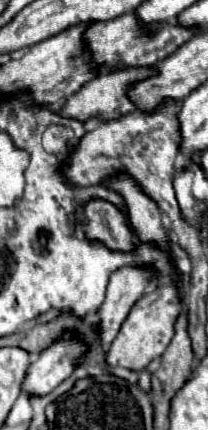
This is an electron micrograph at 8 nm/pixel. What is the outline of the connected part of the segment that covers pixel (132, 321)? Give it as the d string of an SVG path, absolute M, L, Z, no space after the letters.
M168 281L166 287L162 287L162 289L154 289L152 293L142 295L136 301L136 305L132 307L132 311L128 313L118 337L114 339L114 343L110 345L110 349L106 353L108 367L110 369L124 367L130 371L144 371L148 367L148 363L158 359L160 353L164 353L164 349L168 347L168 341L172 339L172 333L174 333L176 317L180 315L182 307L184 307L184 303L178 299L174 281Z

